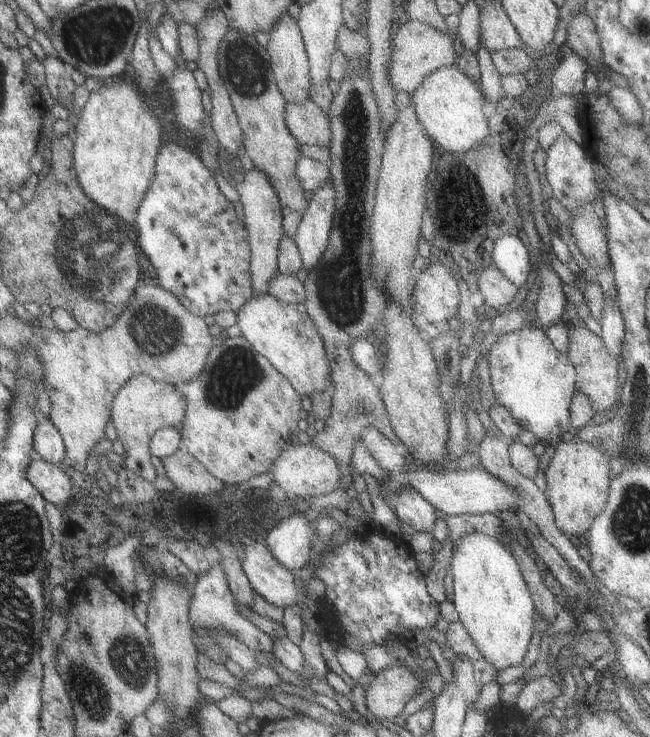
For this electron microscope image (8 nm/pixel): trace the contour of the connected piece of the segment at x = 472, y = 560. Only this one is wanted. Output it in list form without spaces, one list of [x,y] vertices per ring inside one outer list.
[[[468,533],[454,545],[449,573],[453,576],[452,598],[459,621],[472,638],[480,656],[498,670],[519,665],[526,656],[533,635],[534,614],[537,612],[530,591],[514,556],[502,538],[482,533]]]

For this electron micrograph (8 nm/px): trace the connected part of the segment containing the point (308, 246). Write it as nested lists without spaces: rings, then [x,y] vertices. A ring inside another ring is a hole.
[[[333,180],[315,191],[307,216],[304,217],[303,224],[295,236],[302,254],[308,258],[308,273],[320,264],[328,250],[337,213],[337,200],[338,191]]]

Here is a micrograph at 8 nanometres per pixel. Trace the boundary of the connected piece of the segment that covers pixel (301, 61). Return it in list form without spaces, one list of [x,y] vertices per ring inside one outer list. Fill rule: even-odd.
[[[288,12],[270,33],[268,48],[272,55],[272,66],[275,68],[276,78],[288,102],[305,103],[312,100],[311,90],[313,78],[311,77],[311,60],[307,51],[307,43],[303,30],[297,19]]]

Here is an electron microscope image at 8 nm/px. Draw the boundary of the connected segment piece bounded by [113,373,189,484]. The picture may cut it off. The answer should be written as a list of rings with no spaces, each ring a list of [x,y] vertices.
[[[140,373],[132,377],[120,390],[113,404],[113,422],[116,425],[119,440],[124,444],[126,467],[154,484],[156,466],[152,462],[151,442],[156,433],[167,427],[184,426],[189,409],[188,397],[176,386]]]

